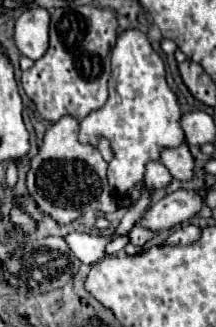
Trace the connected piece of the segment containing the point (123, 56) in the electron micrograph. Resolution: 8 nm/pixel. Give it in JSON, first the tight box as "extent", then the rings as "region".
{"extent":[79,29,185,199],"region":[[[127,29],[123,33],[117,35],[117,43],[113,47],[111,53],[111,79],[109,79],[109,101],[89,113],[81,125],[79,125],[79,141],[97,147],[99,139],[105,137],[111,143],[113,149],[113,159],[109,161],[109,169],[107,169],[107,179],[111,185],[111,191],[117,199],[125,197],[135,185],[143,183],[143,175],[145,175],[145,165],[149,161],[159,161],[161,151],[167,147],[179,147],[185,143],[185,133],[181,129],[181,105],[177,101],[177,95],[169,89],[167,81],[165,81],[165,63],[161,59],[161,55],[151,47],[147,35],[139,29]]]}

